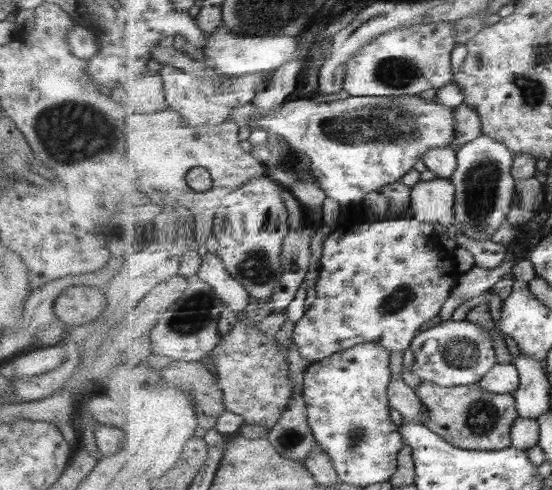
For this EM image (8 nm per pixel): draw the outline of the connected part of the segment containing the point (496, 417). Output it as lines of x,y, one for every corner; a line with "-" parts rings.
425,380
416,387
416,392
430,413
426,419
428,429
453,446
473,451
509,449
512,446
513,425
520,416
513,393
493,393
479,384
445,387

